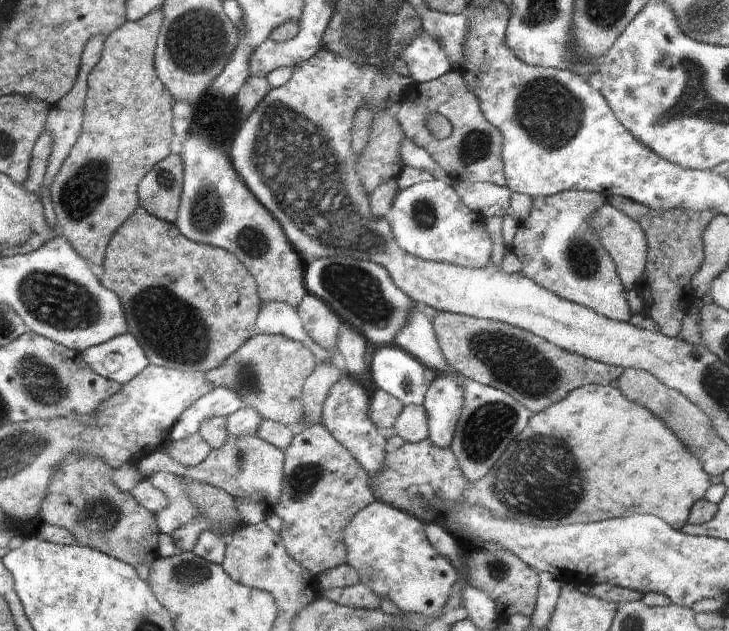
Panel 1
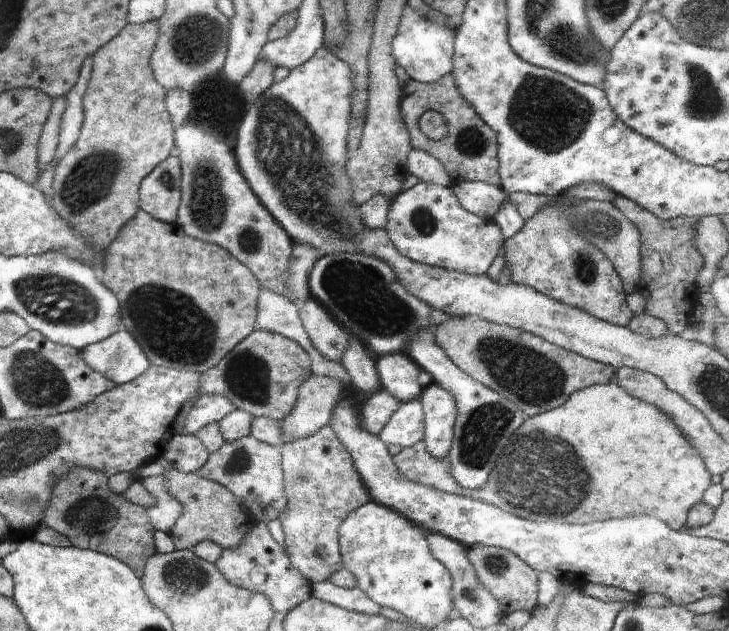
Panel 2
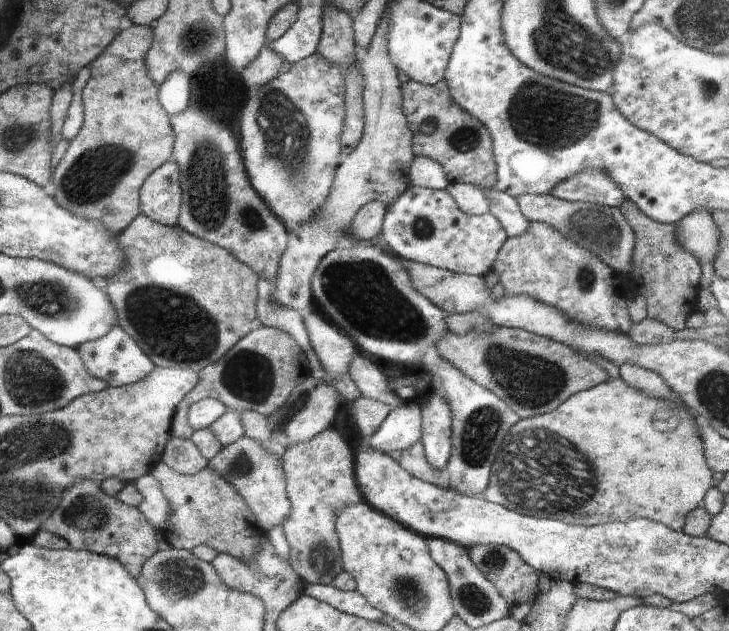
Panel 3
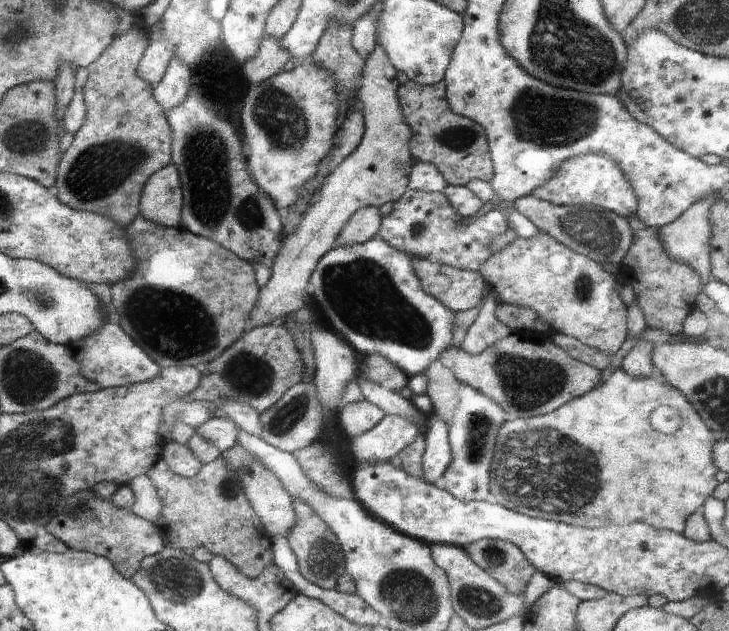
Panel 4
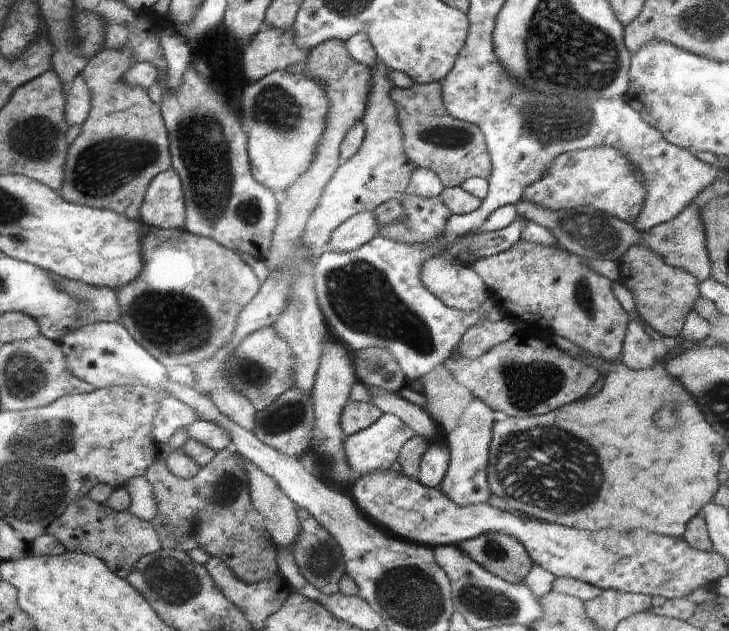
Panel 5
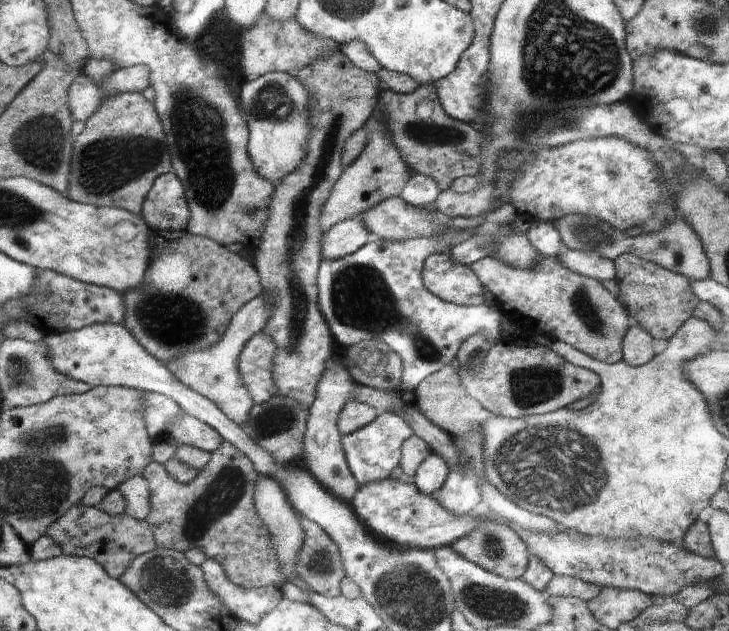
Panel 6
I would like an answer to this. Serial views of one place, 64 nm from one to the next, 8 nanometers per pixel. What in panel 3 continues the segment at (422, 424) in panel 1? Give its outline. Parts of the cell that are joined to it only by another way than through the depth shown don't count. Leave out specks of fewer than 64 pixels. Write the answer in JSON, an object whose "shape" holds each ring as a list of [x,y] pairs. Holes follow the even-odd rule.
{"shape":[[[414,400],[392,409],[378,430],[364,441],[376,450],[389,453],[410,448],[421,440],[422,433],[421,401]]]}

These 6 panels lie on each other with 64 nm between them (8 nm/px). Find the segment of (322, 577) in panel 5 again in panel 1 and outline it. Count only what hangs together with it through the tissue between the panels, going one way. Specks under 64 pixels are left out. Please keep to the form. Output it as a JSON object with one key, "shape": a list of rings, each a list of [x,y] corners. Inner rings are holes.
{"shape":[[[321,422],[314,423],[299,433],[296,432],[283,453],[283,487],[279,503],[274,506],[272,513],[282,519],[279,535],[285,544],[286,552],[318,578],[322,572],[347,562],[343,530],[359,510],[375,500],[371,491],[370,476]]]}

